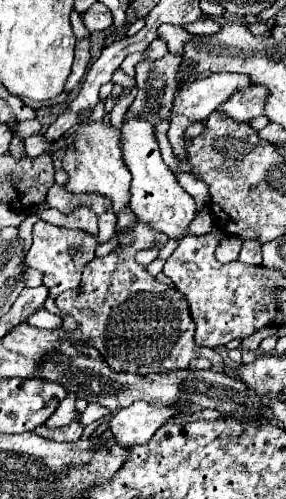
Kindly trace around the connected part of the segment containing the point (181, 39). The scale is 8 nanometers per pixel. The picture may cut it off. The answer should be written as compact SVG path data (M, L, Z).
M164 24L158 28L158 36L164 38L164 42L168 44L170 52L176 52L180 56L180 48L184 42L192 40L192 34L188 34L182 26L174 26L174 24Z

